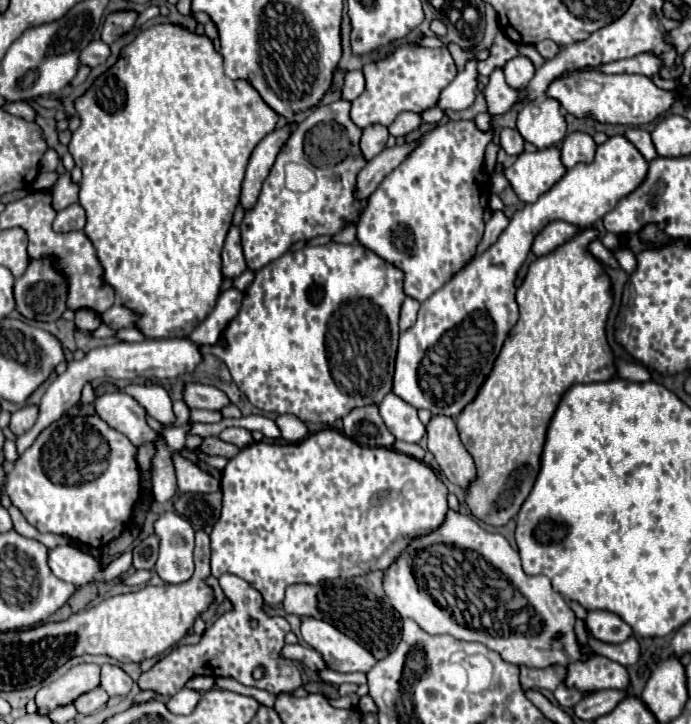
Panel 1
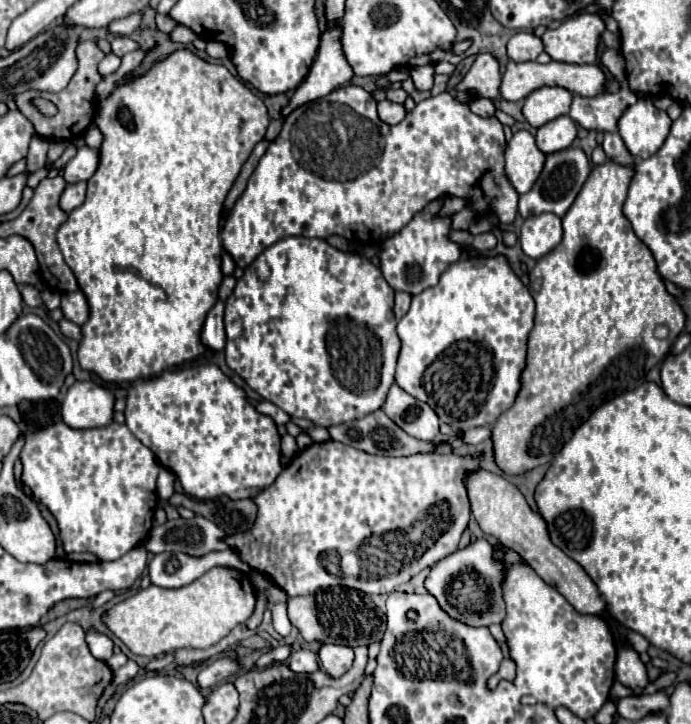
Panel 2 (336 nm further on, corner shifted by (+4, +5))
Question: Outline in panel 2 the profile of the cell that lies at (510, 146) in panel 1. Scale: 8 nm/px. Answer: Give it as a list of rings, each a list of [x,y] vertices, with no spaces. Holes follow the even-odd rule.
[[[470,97],[468,107],[472,109],[472,113],[476,113],[480,117],[492,117],[494,111],[496,111],[494,103],[490,99],[486,99],[486,97]]]

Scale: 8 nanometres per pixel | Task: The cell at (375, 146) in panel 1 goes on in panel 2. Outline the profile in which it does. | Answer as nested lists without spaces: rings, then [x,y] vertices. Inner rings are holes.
[[[384,99],[384,101],[378,103],[378,113],[380,113],[380,119],[382,119],[384,123],[388,123],[388,125],[396,125],[396,123],[400,123],[400,121],[406,117],[404,105],[392,103],[392,101],[388,101],[388,99]]]

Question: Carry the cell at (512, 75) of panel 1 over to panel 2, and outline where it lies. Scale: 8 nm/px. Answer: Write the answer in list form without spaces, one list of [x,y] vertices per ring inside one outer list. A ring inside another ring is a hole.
[[[520,31],[508,41],[508,57],[512,61],[534,61],[542,53],[542,39],[534,33]]]

